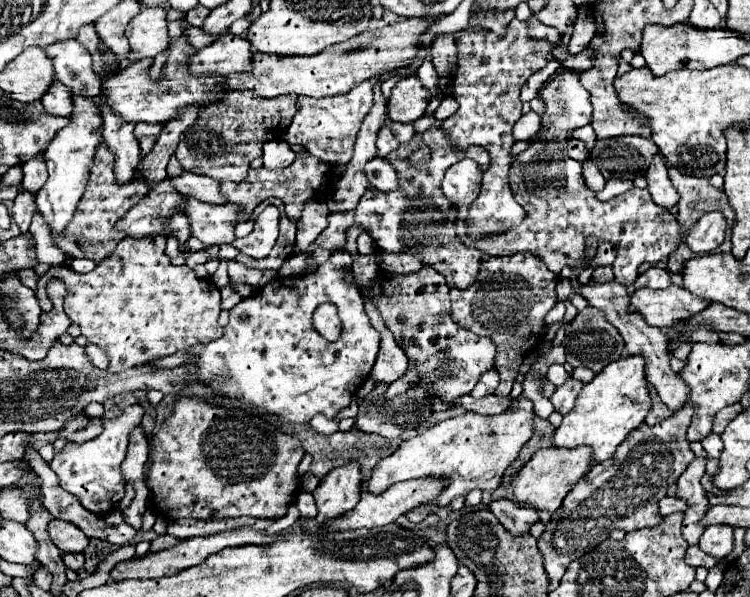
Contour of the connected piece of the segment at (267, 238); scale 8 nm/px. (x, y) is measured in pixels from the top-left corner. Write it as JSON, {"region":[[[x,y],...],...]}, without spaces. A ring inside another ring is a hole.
{"region":[[[268,205],[256,219],[254,231],[248,237],[237,238],[232,245],[240,252],[260,259],[268,257],[274,241],[278,237],[278,221],[280,221],[280,211],[276,205]]]}

